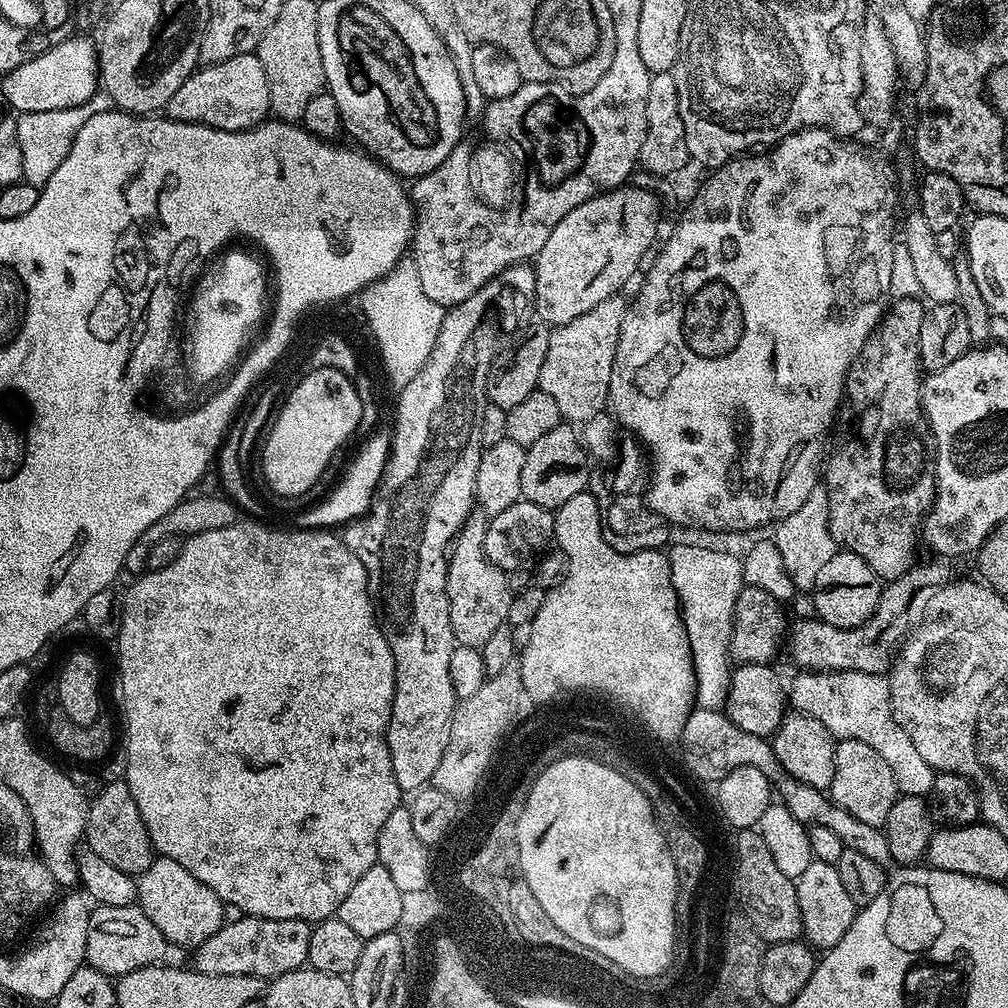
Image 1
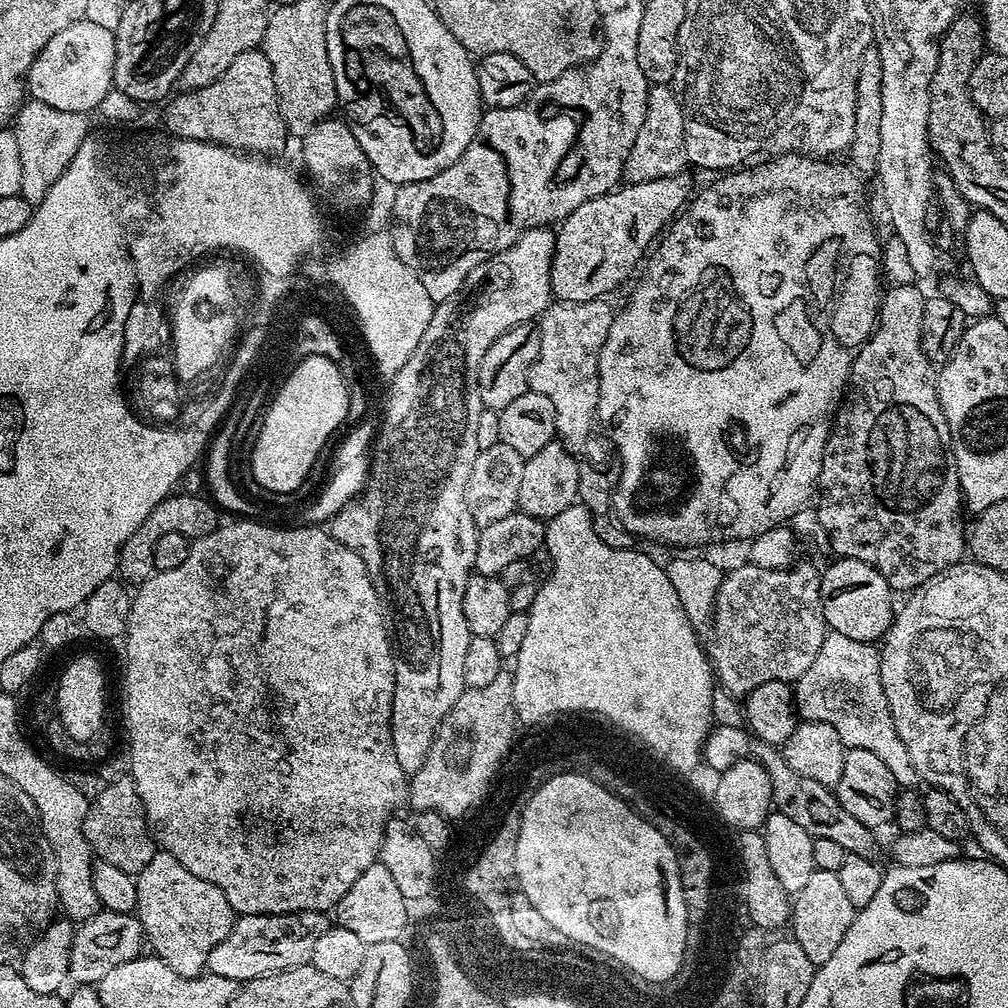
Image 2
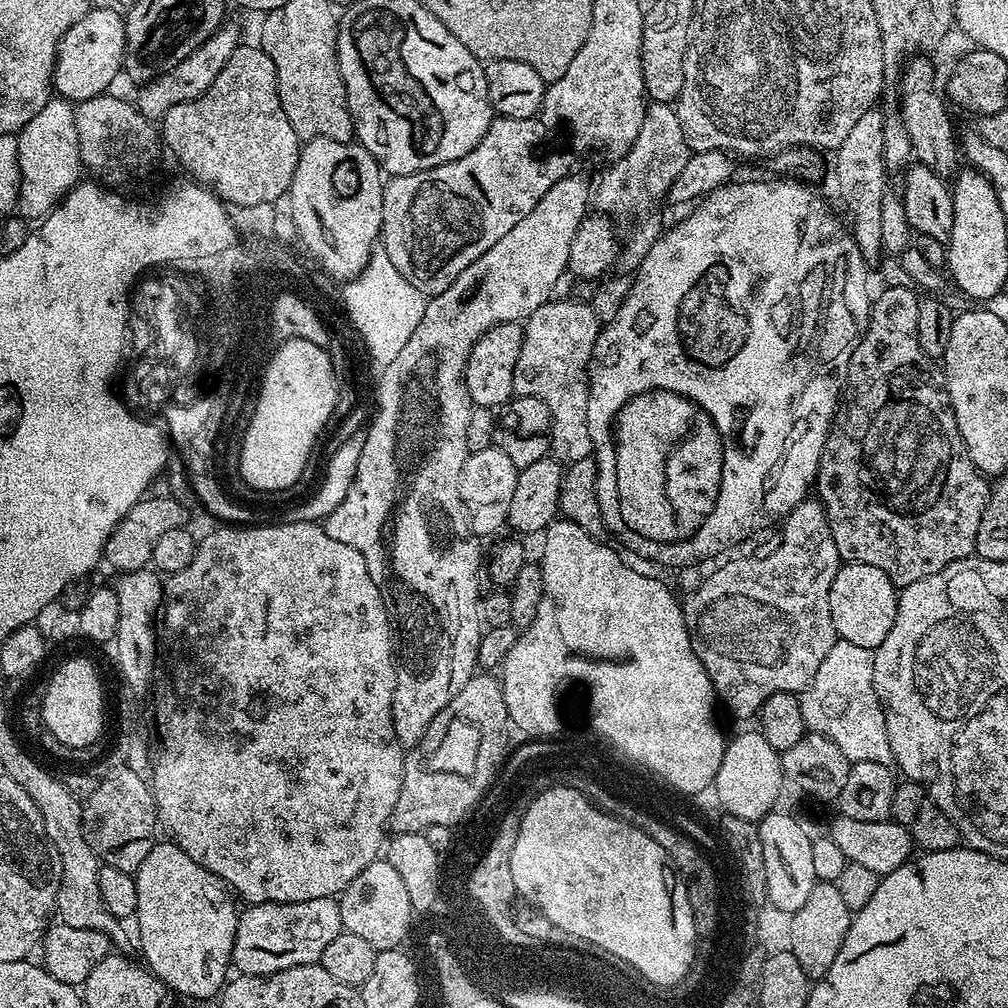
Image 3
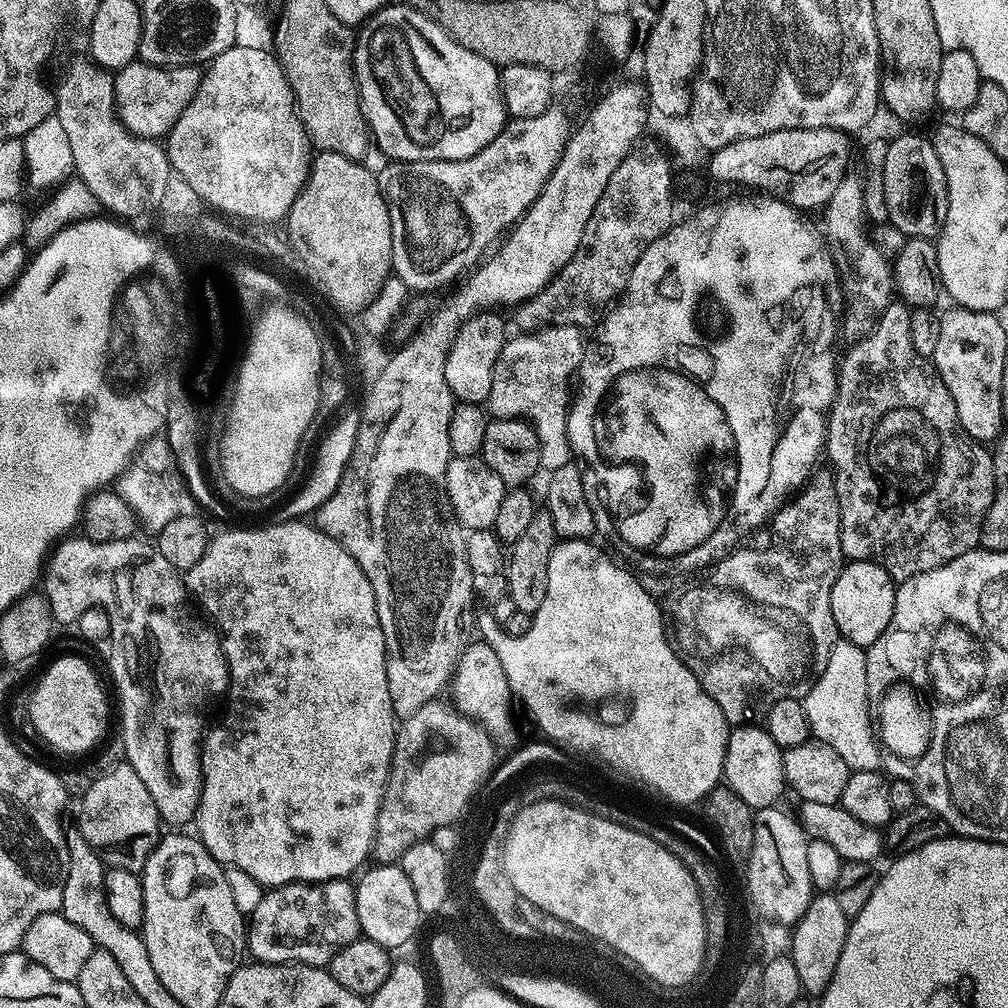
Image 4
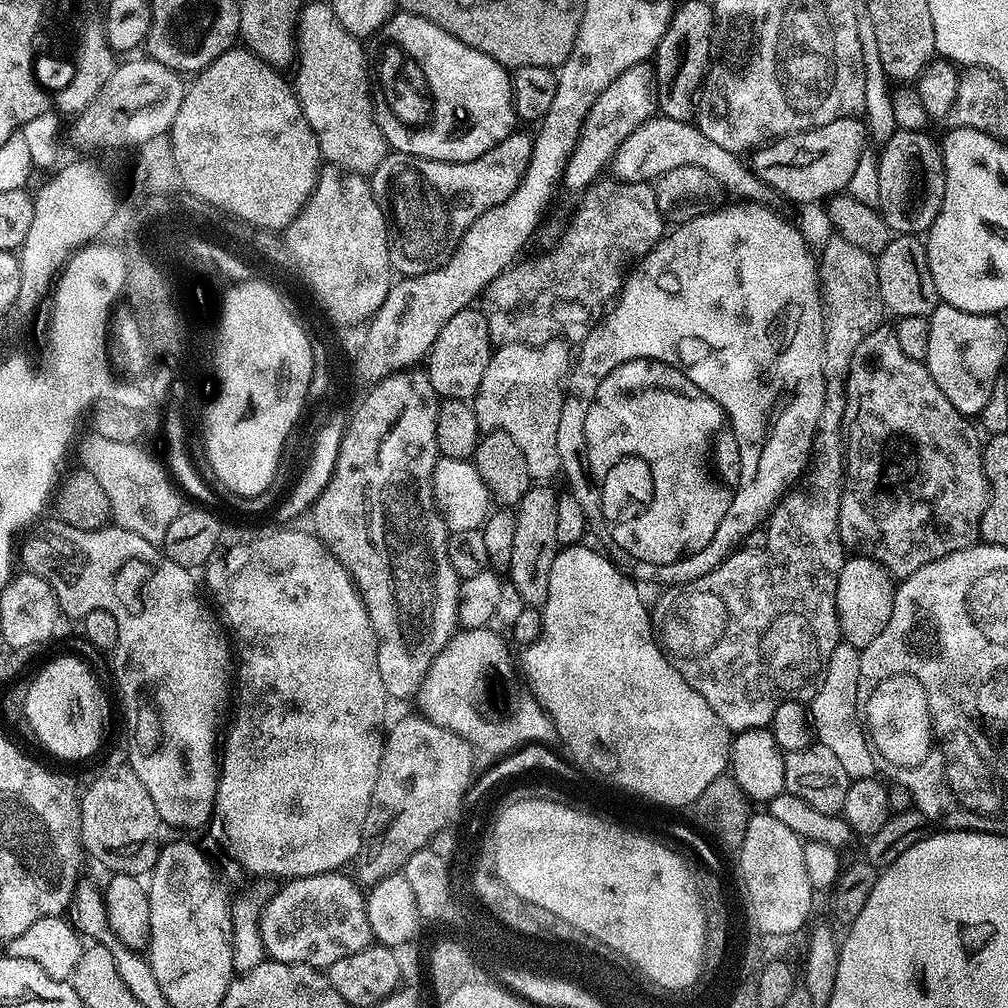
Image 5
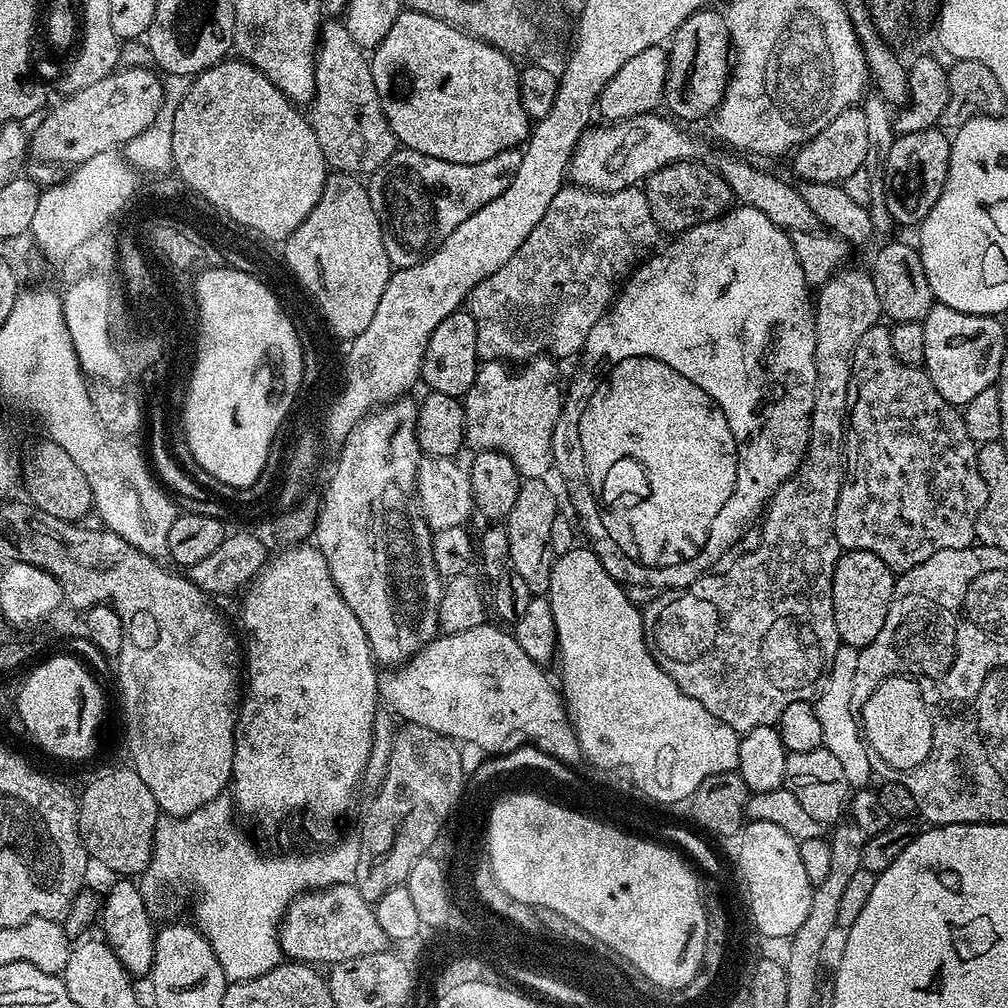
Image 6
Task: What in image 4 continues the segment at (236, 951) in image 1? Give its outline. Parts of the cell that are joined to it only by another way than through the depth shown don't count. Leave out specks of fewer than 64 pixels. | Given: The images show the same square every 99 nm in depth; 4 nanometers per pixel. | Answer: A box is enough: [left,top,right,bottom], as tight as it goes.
[246,879,361,966]

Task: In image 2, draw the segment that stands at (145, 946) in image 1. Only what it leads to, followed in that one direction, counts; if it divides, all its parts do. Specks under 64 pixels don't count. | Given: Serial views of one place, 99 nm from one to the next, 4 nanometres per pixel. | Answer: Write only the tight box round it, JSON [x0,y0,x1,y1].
[68,911,145,986]

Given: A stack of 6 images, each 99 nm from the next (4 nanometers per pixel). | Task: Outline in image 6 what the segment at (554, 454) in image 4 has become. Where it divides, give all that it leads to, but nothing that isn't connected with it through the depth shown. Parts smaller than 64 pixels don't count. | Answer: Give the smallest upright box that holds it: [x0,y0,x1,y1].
[462,358,562,477]

